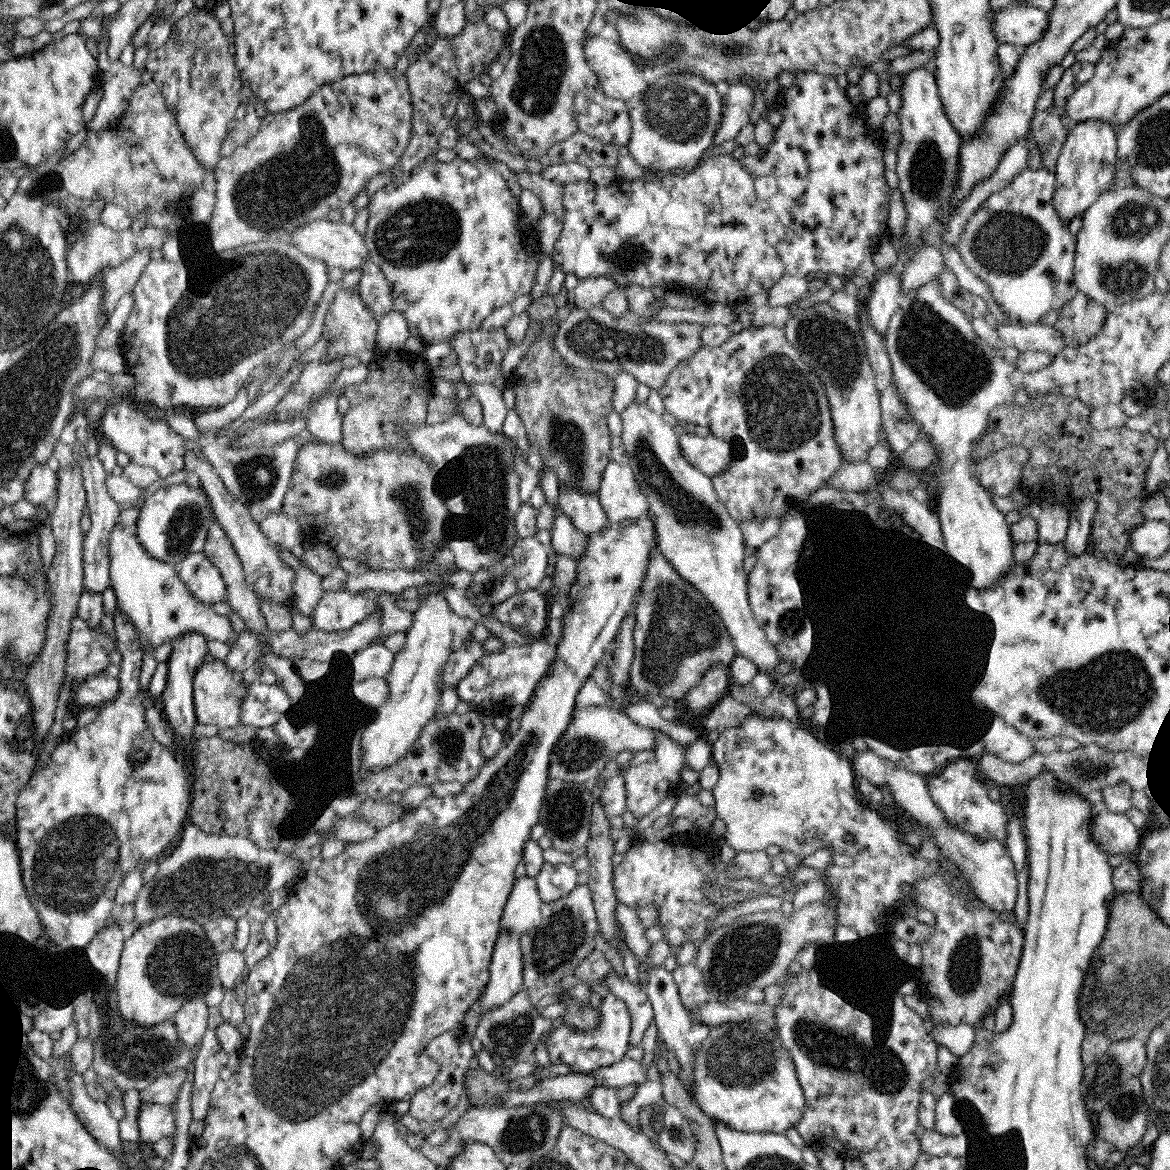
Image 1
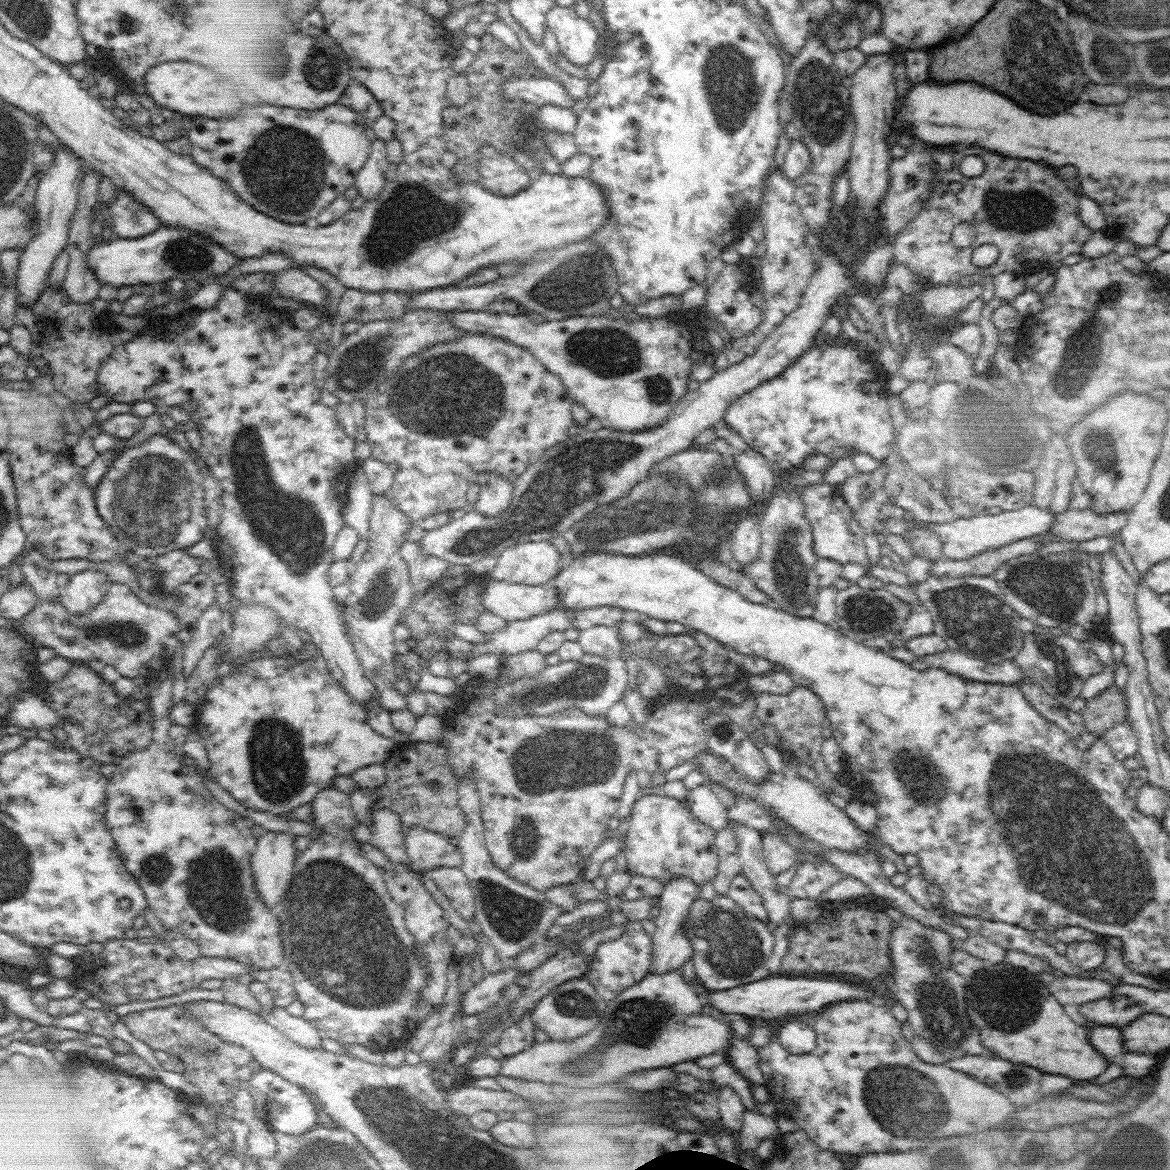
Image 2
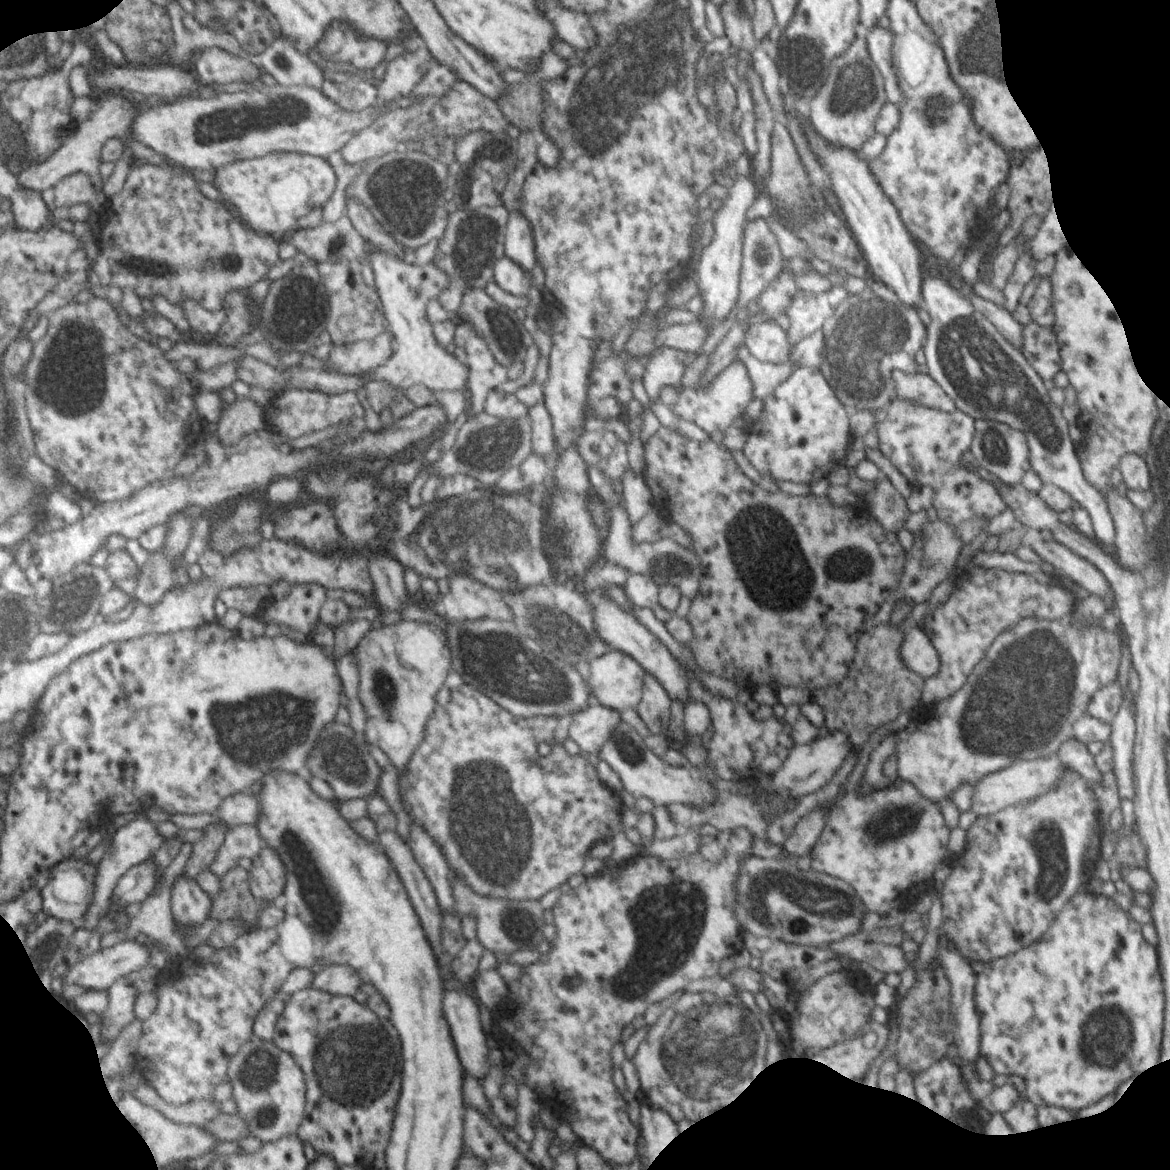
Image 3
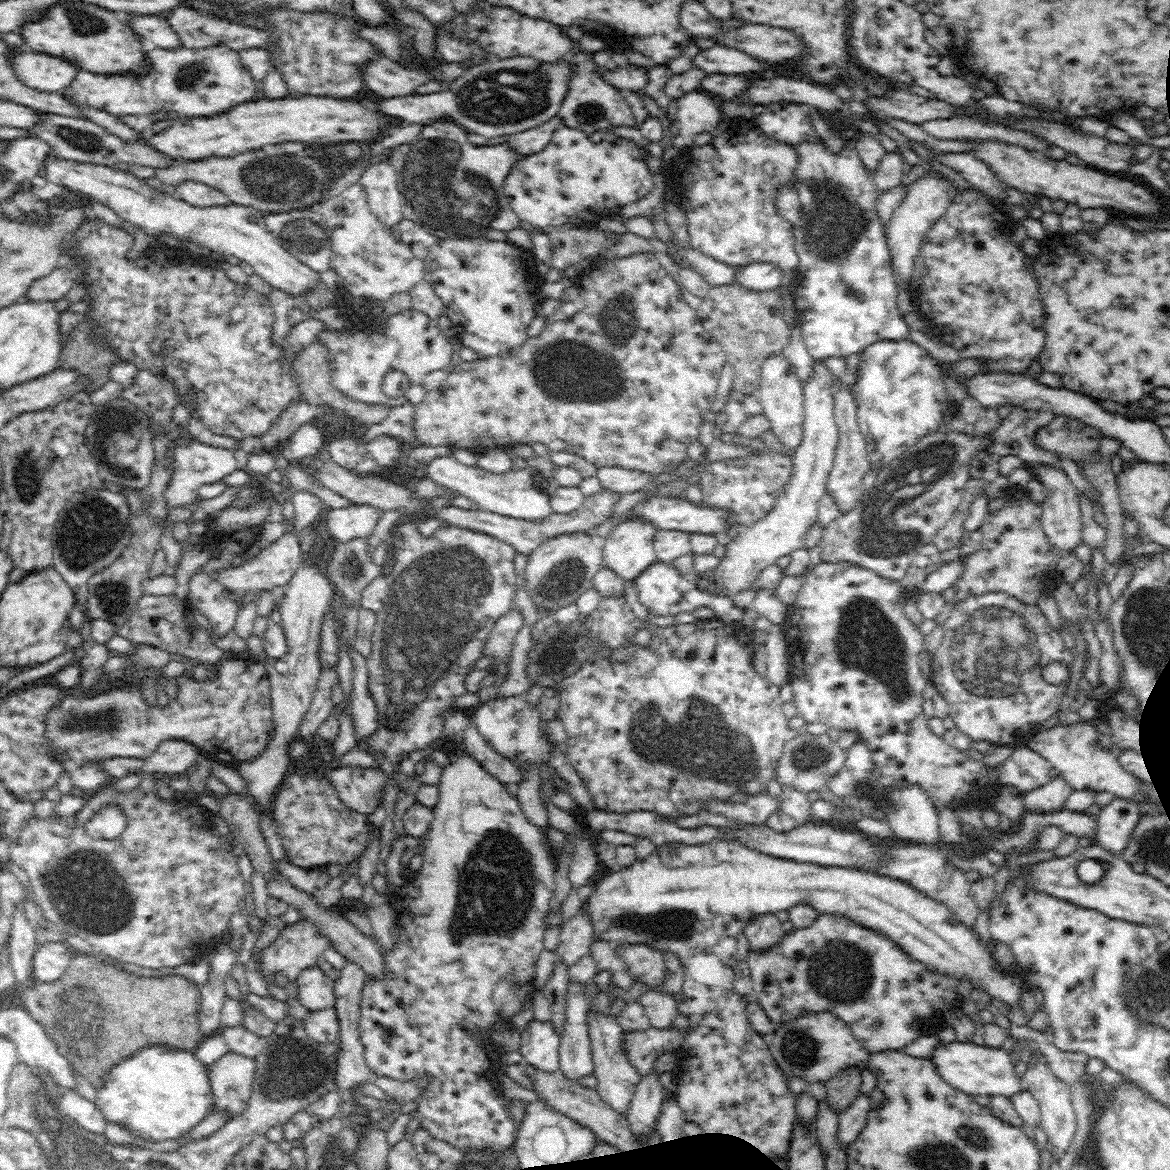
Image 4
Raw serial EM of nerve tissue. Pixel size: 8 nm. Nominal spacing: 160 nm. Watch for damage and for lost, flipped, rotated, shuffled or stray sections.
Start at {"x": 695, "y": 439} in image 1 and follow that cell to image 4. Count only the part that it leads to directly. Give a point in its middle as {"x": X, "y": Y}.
{"x": 665, "y": 592}

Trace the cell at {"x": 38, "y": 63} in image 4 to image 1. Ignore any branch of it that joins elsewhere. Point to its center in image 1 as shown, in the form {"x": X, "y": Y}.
{"x": 155, "y": 1122}

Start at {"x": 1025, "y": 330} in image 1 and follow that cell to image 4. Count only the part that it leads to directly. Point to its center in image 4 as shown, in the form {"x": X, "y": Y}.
{"x": 766, "y": 932}

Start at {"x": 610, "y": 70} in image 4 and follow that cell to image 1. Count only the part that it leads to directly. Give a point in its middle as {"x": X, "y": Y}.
{"x": 148, "y": 591}

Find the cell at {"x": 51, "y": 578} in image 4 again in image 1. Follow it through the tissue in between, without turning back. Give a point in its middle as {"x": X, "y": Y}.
{"x": 743, "y": 1076}

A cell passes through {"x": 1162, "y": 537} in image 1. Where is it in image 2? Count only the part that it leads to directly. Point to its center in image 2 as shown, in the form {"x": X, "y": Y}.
{"x": 577, "y": 39}

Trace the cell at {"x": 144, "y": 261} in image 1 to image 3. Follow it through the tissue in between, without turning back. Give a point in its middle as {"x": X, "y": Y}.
{"x": 1123, "y": 727}

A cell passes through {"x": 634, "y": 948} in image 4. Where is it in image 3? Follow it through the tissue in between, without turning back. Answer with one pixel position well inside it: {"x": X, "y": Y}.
{"x": 266, "y": 878}

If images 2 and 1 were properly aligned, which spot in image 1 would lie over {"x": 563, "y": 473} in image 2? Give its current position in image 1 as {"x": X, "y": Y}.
{"x": 699, "y": 523}

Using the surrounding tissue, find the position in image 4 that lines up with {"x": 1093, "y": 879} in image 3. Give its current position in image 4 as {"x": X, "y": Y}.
{"x": 1021, "y": 238}

